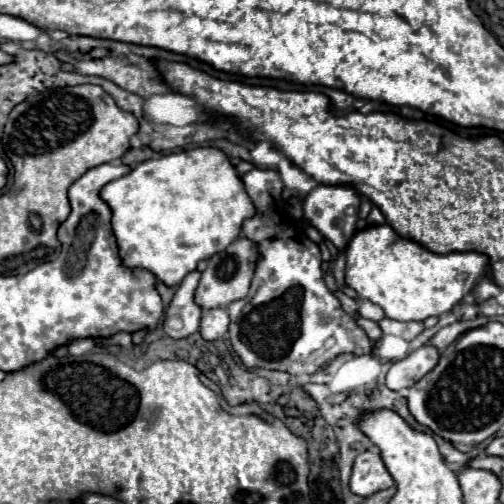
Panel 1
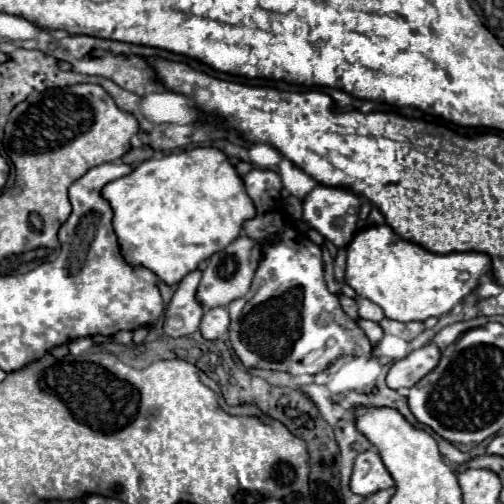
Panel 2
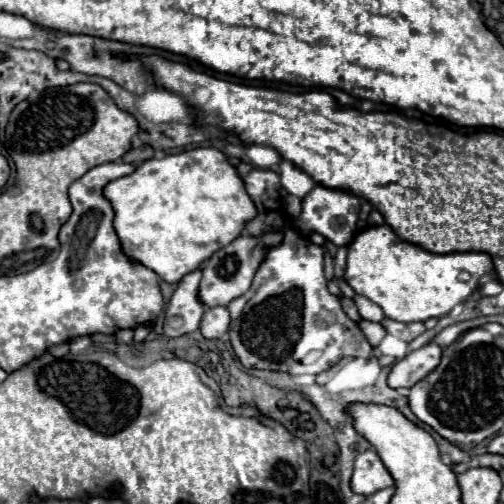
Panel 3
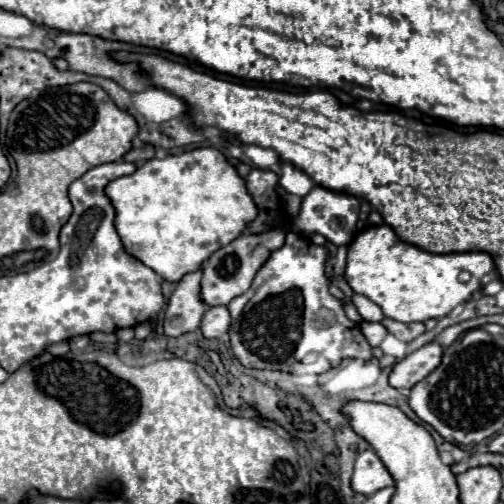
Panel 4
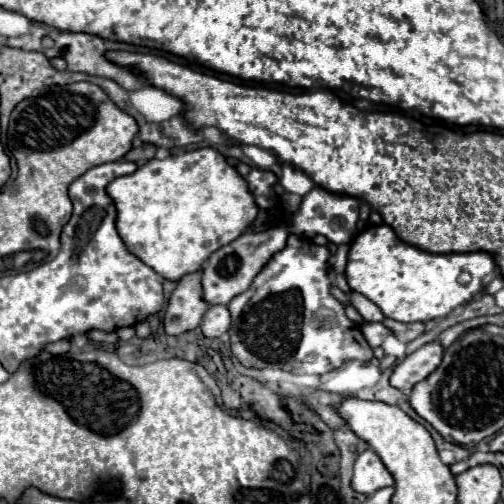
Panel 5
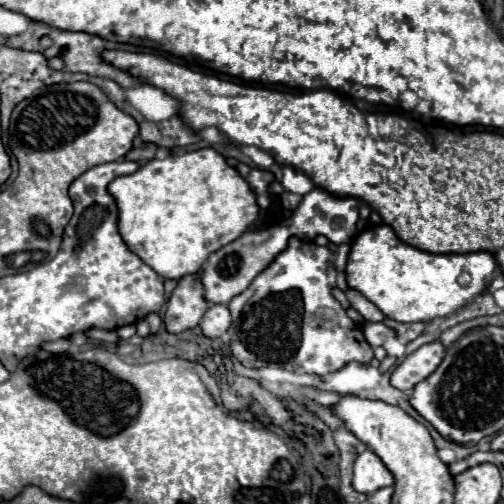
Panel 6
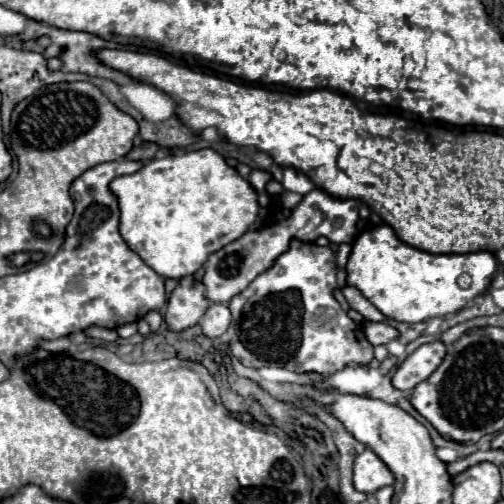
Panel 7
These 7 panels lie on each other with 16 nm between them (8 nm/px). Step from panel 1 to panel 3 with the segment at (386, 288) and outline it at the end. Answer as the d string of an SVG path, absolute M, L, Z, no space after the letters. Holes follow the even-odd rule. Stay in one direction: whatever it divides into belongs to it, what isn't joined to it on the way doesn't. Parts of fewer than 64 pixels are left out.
M388 224L372 226L364 232L360 232L350 244L348 244L348 266L346 266L346 282L352 286L356 294L362 294L376 302L384 314L398 322L424 322L428 318L442 318L452 312L454 306L462 304L472 292L480 288L480 278L492 272L494 264L492 258L484 252L454 252L454 254L432 254L416 244L404 242L394 234L394 230ZM460 272L470 272L470 282L460 282Z

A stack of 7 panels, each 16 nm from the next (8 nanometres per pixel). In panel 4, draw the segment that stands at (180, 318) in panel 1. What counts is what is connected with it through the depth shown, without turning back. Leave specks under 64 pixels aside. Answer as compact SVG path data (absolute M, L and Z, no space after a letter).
M200 270L186 274L178 282L174 294L170 296L164 316L164 332L168 336L180 336L184 332L192 332L198 328L208 308L204 300L200 300L200 278Z

